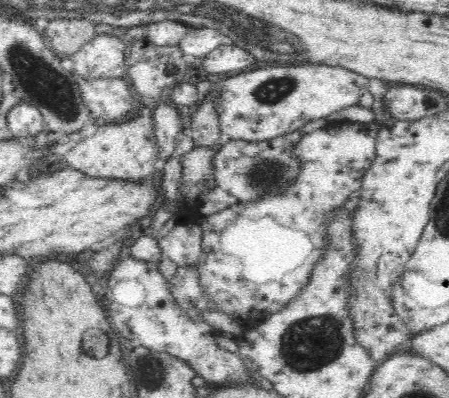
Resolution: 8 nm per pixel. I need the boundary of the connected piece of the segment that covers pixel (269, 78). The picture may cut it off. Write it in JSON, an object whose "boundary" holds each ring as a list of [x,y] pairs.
{"boundary":[[[312,63],[296,66],[270,64],[266,68],[242,71],[242,75],[236,75],[226,83],[226,87],[234,91],[234,97],[216,103],[219,126],[230,140],[262,143],[298,131],[302,125],[310,123],[308,119],[328,118],[340,109],[359,105],[360,97],[369,93],[368,80],[354,71]]]}

